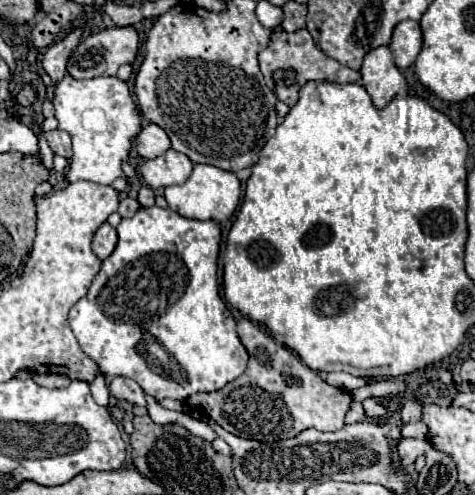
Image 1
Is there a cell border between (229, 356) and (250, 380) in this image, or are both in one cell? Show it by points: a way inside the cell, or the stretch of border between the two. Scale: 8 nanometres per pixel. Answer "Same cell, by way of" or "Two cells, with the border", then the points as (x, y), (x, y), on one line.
Two cells, with the border (221, 389), (244, 373), (249, 360), (248, 351), (240, 342), (236, 330)

